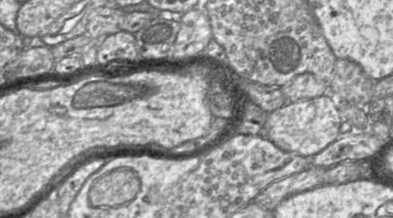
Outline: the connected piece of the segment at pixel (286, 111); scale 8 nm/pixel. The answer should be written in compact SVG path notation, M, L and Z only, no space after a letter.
M329 94L296 102L287 102L270 112L264 125L266 137L278 148L300 154L314 156L340 137L342 116Z

